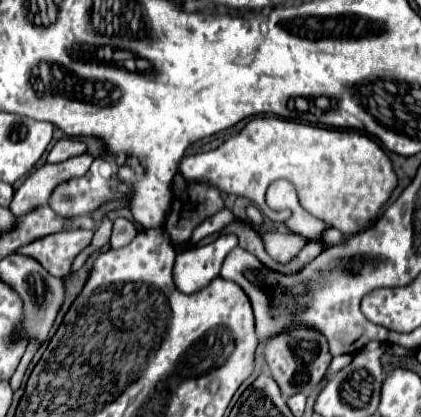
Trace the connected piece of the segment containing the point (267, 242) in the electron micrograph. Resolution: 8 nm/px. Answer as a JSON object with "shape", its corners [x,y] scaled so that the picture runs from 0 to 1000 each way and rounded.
{"shape":[[[618,559],[632,607],[660,631],[689,631],[727,588],[727,568],[708,559]]]}

